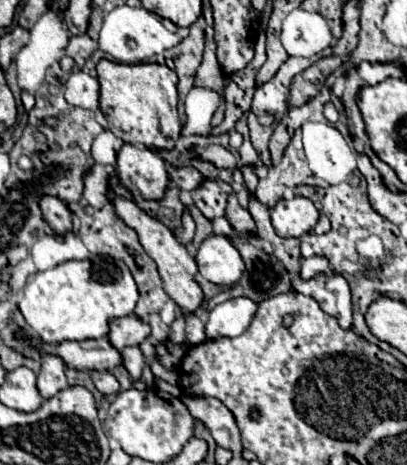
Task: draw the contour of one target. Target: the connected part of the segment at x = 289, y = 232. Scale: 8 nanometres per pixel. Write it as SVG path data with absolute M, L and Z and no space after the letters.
M294 197L290 201L280 199L276 203L276 207L270 209L270 215L272 215L272 225L274 225L274 229L276 229L276 233L280 237L300 237L300 235L312 231L314 225L316 225L316 221L318 221L318 209L306 197Z

